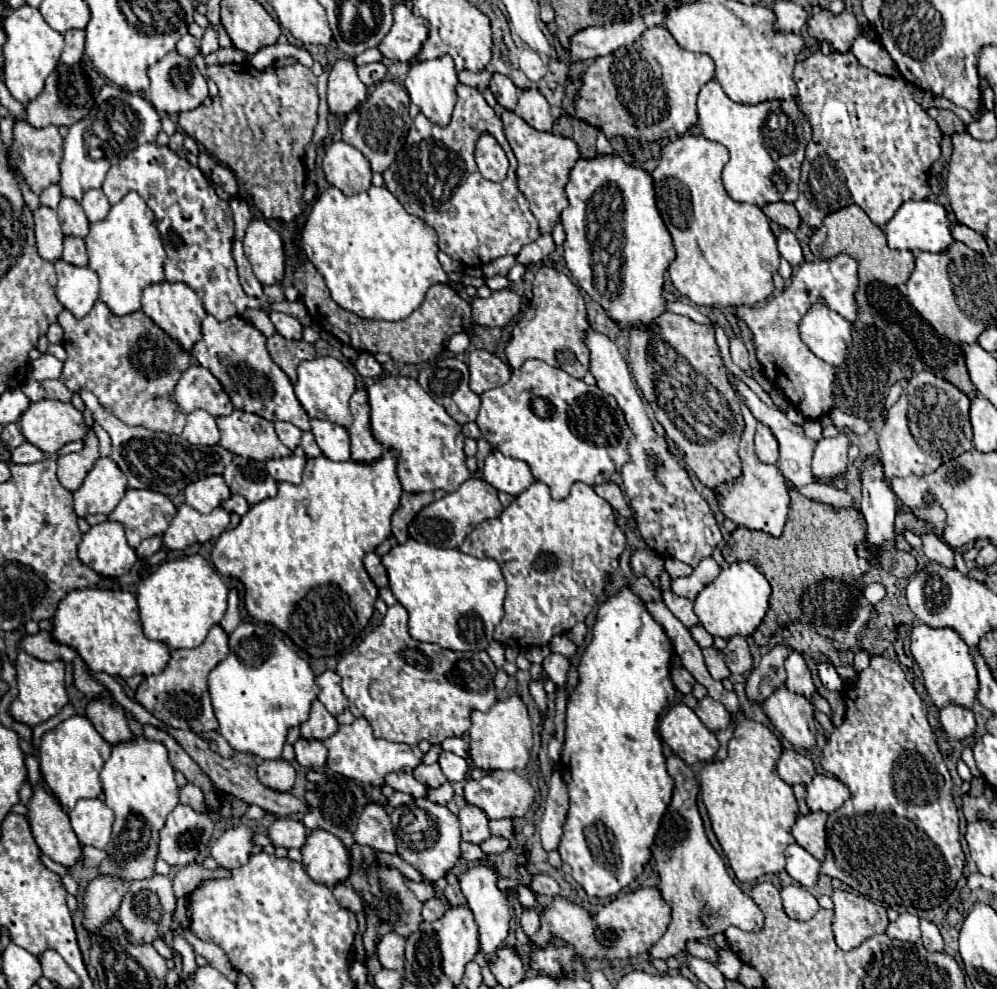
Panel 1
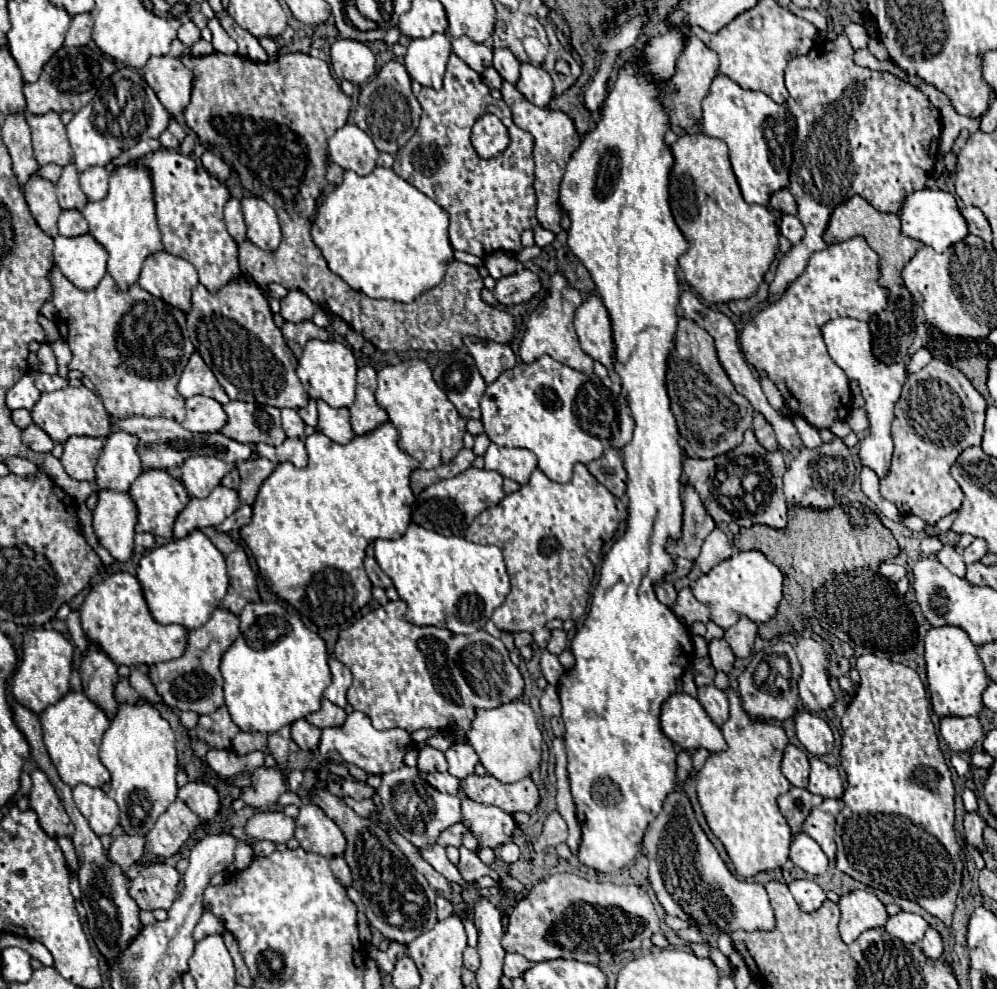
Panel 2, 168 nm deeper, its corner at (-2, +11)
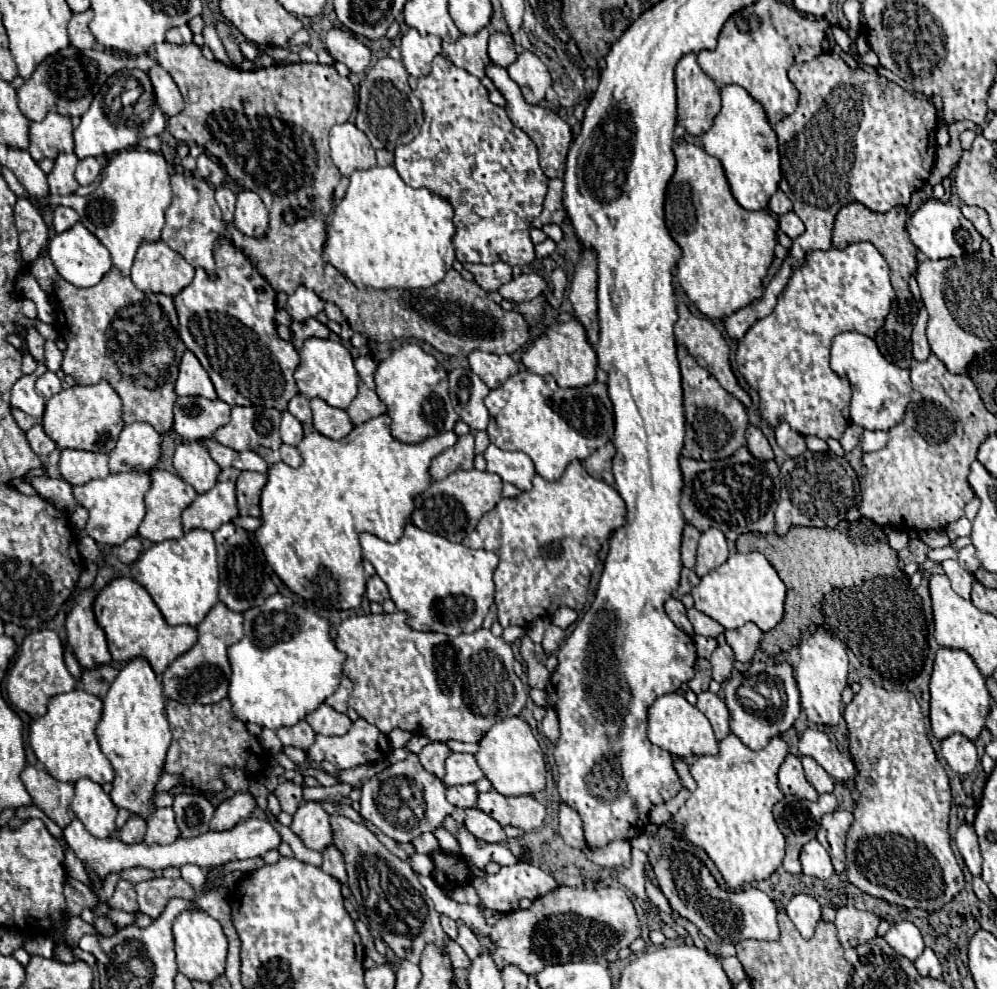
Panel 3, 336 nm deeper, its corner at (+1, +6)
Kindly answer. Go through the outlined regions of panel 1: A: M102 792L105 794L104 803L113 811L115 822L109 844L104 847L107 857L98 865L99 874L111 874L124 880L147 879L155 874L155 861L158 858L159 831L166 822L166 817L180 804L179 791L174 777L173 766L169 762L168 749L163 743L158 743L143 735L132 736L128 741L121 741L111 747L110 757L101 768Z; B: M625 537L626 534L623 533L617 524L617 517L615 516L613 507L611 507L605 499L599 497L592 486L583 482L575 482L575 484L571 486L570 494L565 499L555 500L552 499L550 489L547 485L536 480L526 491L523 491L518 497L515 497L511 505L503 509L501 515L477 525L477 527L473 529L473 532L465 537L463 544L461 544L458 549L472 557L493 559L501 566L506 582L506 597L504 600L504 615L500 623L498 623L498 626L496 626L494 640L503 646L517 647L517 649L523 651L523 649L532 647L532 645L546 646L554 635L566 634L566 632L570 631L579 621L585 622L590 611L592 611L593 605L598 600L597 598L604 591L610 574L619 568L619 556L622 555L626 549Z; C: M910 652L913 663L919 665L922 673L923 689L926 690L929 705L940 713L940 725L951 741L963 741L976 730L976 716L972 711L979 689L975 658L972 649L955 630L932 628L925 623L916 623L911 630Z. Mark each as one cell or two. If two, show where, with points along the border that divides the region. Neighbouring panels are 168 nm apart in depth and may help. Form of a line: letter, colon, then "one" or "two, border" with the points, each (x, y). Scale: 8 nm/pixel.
A: one
B: one
C: two, border (971, 709), (958, 704), (947, 704), (939, 710)

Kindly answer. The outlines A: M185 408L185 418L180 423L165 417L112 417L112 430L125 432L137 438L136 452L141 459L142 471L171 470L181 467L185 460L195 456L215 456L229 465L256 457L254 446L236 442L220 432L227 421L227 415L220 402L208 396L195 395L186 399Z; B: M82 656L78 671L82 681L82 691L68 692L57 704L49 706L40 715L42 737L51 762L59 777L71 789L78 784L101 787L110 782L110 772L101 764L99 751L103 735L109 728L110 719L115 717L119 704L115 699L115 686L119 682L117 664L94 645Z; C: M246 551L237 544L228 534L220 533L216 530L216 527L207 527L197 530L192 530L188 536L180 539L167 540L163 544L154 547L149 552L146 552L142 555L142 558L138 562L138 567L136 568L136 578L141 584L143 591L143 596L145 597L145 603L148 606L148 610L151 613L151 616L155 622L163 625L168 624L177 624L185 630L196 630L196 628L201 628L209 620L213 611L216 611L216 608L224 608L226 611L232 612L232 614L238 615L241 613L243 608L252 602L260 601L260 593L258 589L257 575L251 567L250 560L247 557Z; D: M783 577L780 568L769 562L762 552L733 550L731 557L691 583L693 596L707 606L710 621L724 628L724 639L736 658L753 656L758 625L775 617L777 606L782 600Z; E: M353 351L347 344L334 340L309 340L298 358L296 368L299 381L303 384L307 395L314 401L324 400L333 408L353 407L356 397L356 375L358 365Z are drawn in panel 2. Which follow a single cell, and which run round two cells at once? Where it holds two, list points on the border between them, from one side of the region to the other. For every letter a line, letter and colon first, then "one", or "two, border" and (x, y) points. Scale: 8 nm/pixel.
A: two, border (180, 422), (191, 431), (219, 431)
B: two, border (82, 690), (96, 705), (109, 719)
C: two, border (200, 531), (208, 537), (222, 554), (227, 568), (227, 591), (218, 604), (219, 606)
D: two, border (757, 625), (748, 617), (742, 616), (734, 624), (724, 629)
E: one

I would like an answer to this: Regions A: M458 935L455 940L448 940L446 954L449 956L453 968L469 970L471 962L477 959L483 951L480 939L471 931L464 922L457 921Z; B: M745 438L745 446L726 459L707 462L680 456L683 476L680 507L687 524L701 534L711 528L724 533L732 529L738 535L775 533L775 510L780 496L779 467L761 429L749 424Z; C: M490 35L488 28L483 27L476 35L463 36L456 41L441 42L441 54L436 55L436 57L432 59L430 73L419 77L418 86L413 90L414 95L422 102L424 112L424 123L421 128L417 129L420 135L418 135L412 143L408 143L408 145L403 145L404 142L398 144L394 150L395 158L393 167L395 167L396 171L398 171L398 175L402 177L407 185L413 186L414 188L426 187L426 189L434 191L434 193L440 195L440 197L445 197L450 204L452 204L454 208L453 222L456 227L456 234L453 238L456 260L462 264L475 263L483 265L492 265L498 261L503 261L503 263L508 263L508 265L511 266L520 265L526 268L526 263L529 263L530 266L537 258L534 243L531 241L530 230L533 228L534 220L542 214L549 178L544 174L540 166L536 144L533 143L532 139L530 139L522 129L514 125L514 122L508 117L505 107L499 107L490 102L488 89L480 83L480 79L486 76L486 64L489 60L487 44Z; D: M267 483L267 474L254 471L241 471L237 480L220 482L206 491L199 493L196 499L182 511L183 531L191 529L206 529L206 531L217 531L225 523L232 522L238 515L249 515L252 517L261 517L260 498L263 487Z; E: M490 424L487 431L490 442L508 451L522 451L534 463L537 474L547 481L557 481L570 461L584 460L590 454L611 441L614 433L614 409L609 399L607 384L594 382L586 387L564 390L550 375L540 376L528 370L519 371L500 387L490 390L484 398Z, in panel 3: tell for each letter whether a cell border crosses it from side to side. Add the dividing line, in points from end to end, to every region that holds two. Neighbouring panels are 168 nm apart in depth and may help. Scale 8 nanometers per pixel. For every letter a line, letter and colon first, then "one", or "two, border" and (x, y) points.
A: two, border (455, 939), (463, 950), (471, 961)
B: two, border (745, 446), (760, 460), (772, 460)
C: two, border (440, 54), (459, 68), (474, 74), (479, 79)
D: two, border (235, 480), (236, 506), (239, 514)
E: one

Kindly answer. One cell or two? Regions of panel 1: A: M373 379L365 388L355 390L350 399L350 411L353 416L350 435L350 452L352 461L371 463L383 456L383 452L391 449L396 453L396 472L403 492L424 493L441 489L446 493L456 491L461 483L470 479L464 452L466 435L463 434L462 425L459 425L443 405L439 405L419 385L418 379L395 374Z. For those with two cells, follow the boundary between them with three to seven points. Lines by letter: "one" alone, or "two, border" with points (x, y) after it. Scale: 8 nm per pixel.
A: two, border (365, 387), (369, 405), (370, 429), (374, 438), (385, 450)

